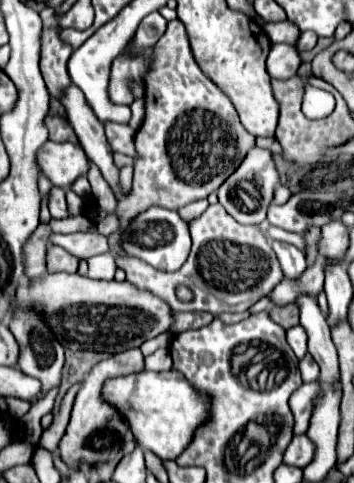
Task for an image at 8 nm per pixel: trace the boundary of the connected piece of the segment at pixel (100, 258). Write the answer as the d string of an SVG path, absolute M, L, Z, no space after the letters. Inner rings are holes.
M110 252L92 256L86 262L88 262L88 276L90 278L96 278L96 280L112 280L114 278L116 262L114 262Z

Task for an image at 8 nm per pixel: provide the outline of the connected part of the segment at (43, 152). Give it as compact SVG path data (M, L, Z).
M42 144L38 152L38 164L40 174L46 176L54 186L70 186L88 170L86 156L76 144Z

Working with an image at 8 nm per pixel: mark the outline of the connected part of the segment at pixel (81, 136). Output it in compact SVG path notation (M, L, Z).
M70 84L68 92L64 92L64 96L60 98L60 104L66 108L66 118L74 128L84 152L102 170L116 198L122 200L122 194L118 188L118 168L112 162L112 150L106 142L104 126L100 120L96 120L96 114L92 112L92 108L88 108L88 102L84 100L84 94L80 92L80 88Z

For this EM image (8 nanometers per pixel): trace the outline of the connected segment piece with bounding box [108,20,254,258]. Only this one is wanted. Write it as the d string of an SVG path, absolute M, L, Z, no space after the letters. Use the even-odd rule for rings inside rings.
M180 20L168 22L164 36L156 42L144 86L146 114L136 132L136 150L140 158L134 164L134 184L132 192L118 202L116 208L120 228L108 236L114 258L126 256L120 248L120 236L132 222L132 216L138 216L150 206L178 210L194 200L206 198L220 188L254 146L254 136L240 124L232 102L198 68L188 44L186 28Z

